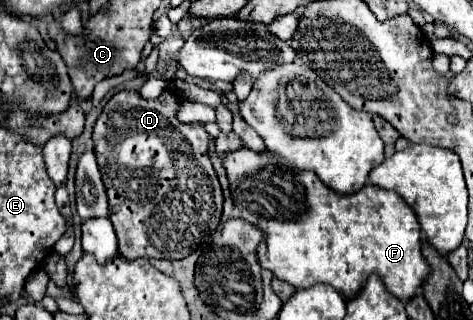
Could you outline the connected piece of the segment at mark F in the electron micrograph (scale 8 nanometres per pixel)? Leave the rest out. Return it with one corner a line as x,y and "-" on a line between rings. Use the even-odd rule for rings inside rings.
245,146
227,152
223,166
241,220
265,234
257,246
257,260
275,278
299,290
319,282
331,284
341,296
351,298
369,274
377,274
401,300
419,292
427,274
427,262
421,256
421,228
415,212
397,192
365,184
353,194
339,194
327,188
315,172
297,170
269,150
253,152

